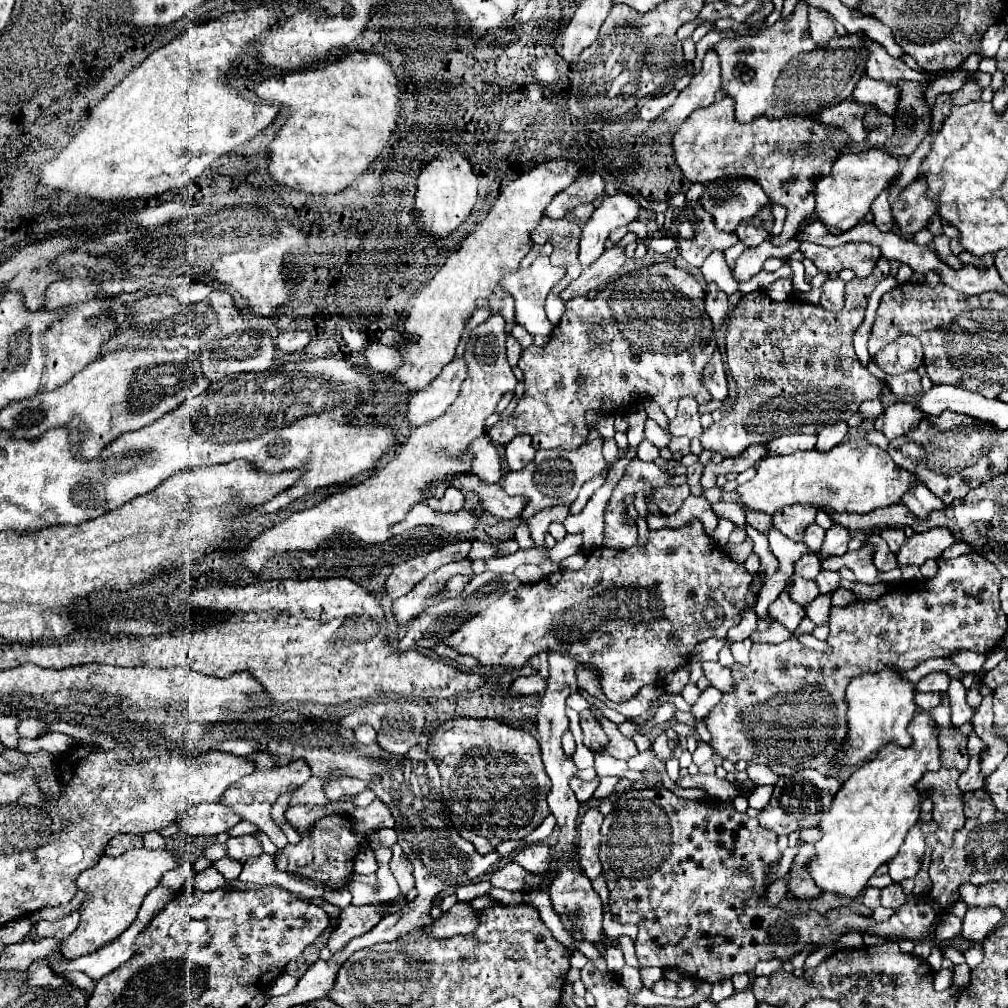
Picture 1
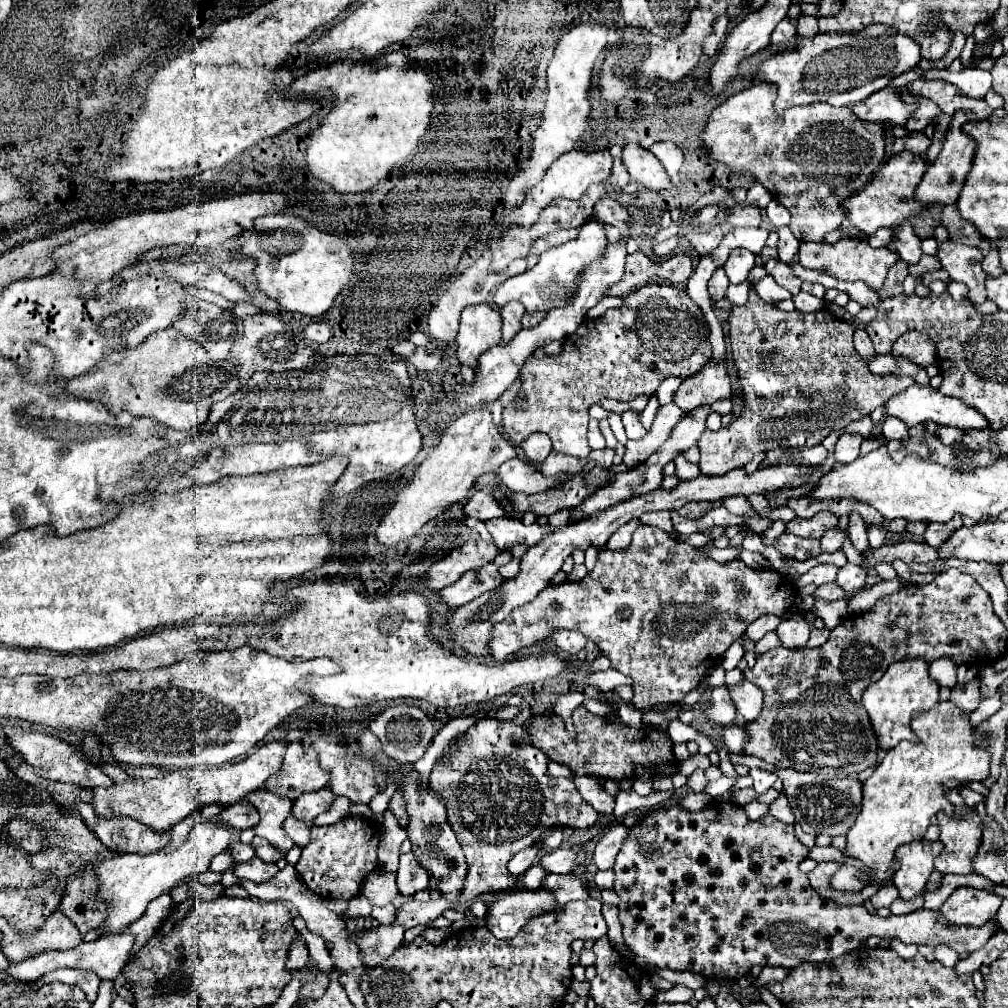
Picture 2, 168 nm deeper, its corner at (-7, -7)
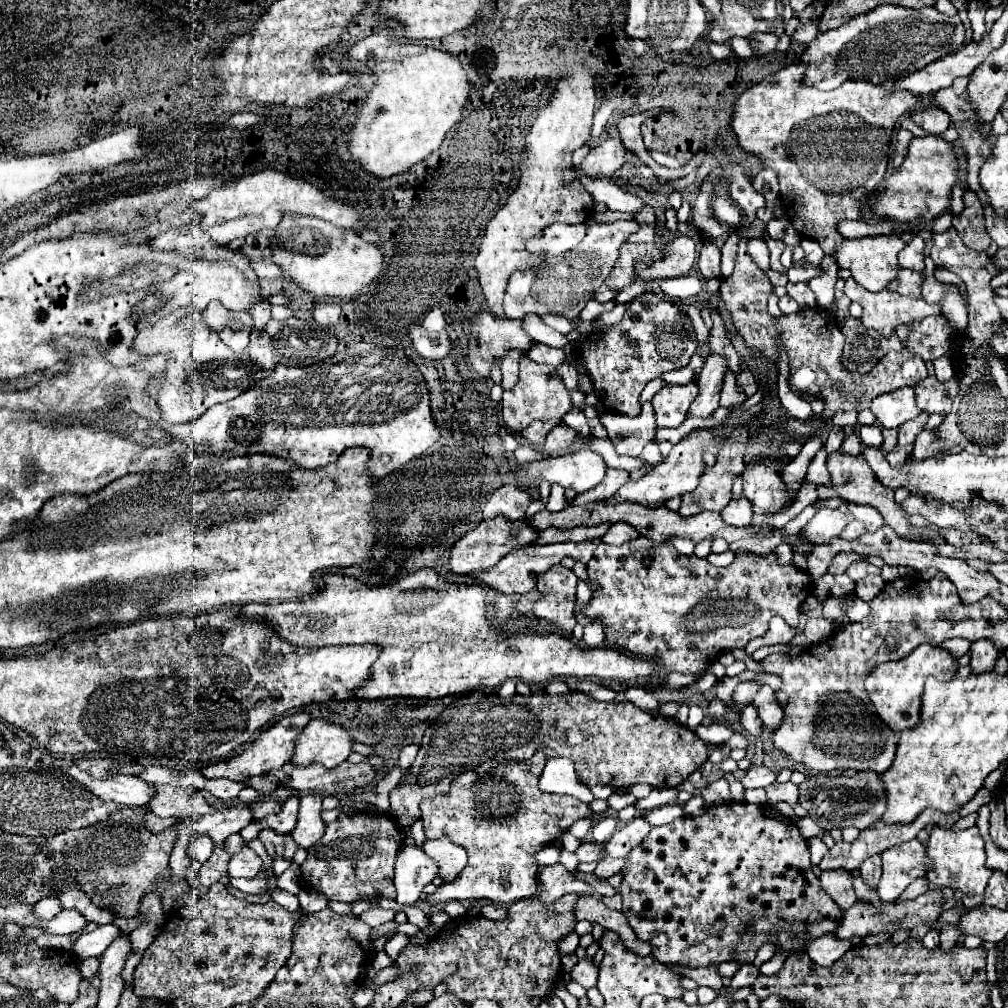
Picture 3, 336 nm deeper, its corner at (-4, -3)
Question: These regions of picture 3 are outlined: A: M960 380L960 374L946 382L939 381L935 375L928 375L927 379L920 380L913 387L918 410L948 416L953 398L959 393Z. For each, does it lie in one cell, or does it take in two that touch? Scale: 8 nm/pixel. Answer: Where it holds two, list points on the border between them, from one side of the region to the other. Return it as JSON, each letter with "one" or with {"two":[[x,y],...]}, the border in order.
{"A":"one"}

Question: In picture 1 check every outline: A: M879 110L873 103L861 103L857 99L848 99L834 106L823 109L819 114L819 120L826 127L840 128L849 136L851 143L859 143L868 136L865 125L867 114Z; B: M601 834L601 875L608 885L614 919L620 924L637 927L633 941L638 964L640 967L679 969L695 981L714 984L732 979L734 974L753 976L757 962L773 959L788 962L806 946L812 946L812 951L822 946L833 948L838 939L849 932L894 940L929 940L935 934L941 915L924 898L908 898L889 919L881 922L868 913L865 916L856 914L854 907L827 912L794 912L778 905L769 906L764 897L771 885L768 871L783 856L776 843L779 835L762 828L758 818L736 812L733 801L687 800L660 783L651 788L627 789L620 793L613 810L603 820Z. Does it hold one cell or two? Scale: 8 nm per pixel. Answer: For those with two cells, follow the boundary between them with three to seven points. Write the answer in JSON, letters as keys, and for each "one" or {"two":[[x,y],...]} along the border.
{"A":"one","B":"one"}

